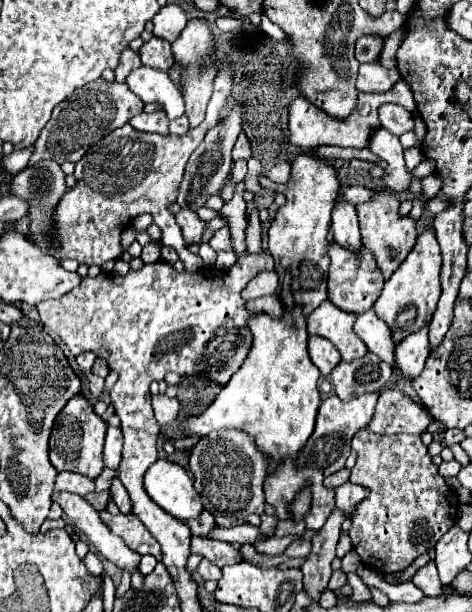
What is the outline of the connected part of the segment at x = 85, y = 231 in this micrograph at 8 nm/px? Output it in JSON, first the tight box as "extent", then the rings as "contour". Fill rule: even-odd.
{"extent":[52,69,232,271],"contour":[[[224,69],[218,73],[218,77],[214,79],[214,91],[208,103],[208,113],[206,119],[202,121],[202,125],[198,125],[196,129],[190,129],[188,133],[174,137],[174,135],[156,135],[156,133],[138,133],[136,129],[132,129],[128,123],[118,127],[116,131],[112,131],[110,135],[106,135],[102,141],[98,141],[78,163],[76,163],[76,171],[74,177],[78,179],[76,187],[68,189],[62,199],[56,205],[56,213],[52,215],[54,223],[52,223],[52,233],[56,243],[60,243],[58,251],[52,251],[54,259],[76,259],[78,263],[86,263],[86,265],[102,265],[110,259],[118,259],[122,255],[122,245],[120,245],[120,235],[122,231],[128,227],[128,223],[142,215],[148,213],[152,215],[154,225],[157,225],[161,231],[162,245],[166,247],[174,247],[184,263],[184,267],[188,271],[196,271],[202,267],[202,259],[200,255],[190,253],[184,247],[184,237],[182,237],[182,229],[176,223],[175,215],[168,209],[170,203],[176,201],[178,195],[178,185],[182,181],[184,175],[184,167],[186,161],[190,157],[190,153],[196,149],[196,145],[202,141],[202,137],[206,135],[206,129],[214,127],[220,121],[220,113],[222,109],[230,103],[232,97],[232,69]]]}

